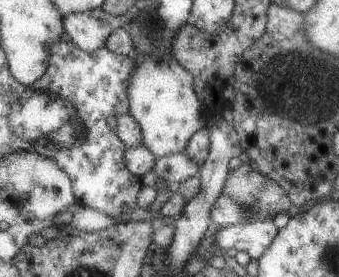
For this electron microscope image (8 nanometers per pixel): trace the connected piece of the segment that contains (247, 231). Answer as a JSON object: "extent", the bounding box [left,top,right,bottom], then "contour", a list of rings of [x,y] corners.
{"extent":[213,219,277,260],"contour":[[[265,219],[221,227],[213,236],[214,243],[220,250],[226,252],[233,248],[246,252],[251,259],[258,260],[275,239],[277,231],[272,219]]]}

